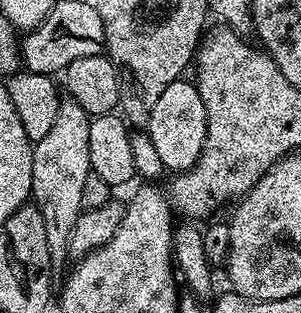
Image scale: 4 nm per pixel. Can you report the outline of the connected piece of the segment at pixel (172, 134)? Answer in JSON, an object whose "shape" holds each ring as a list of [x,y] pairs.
{"shape":[[[181,80],[170,84],[170,88],[158,96],[158,104],[148,111],[146,133],[150,140],[154,140],[154,148],[158,151],[165,171],[192,169],[206,140],[206,104],[202,104],[202,96],[191,81]]]}

